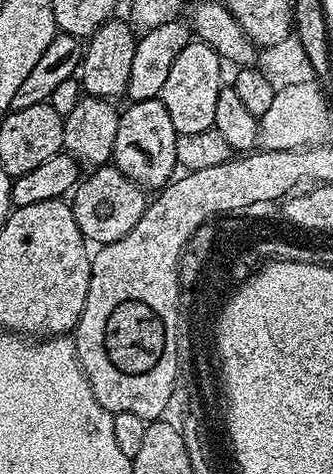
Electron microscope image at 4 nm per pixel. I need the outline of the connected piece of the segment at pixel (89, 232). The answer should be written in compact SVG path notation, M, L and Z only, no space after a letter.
M108 162L80 179L73 189L69 203L83 239L92 245L102 246L117 242L117 238L125 238L125 234L129 234L129 230L133 230L133 226L141 222L149 196L138 184L125 178L125 174L121 174L121 170L114 163Z

